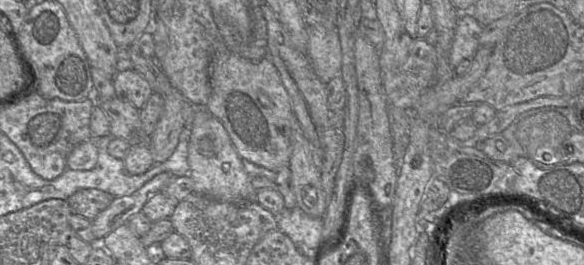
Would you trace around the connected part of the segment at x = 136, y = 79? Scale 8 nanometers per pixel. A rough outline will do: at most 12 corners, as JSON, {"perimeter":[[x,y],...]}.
{"perimeter":[[135,70],[112,78],[117,96],[141,109],[154,93]]}

